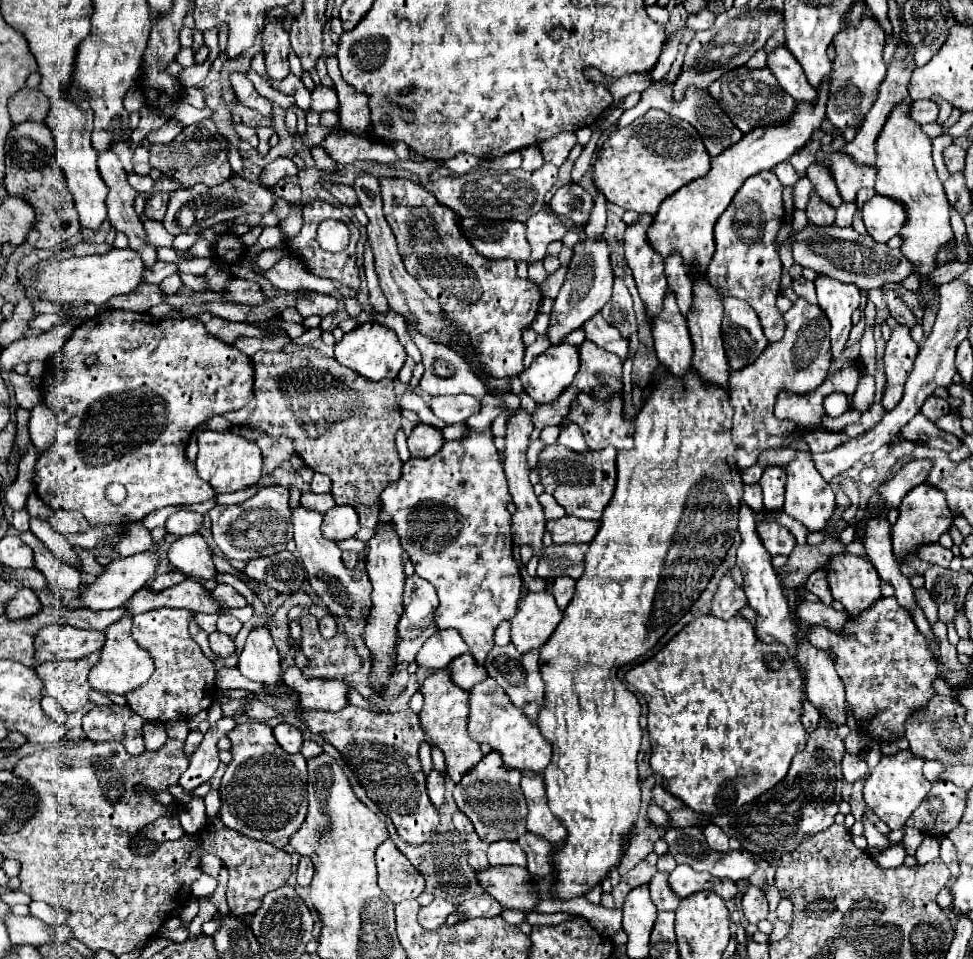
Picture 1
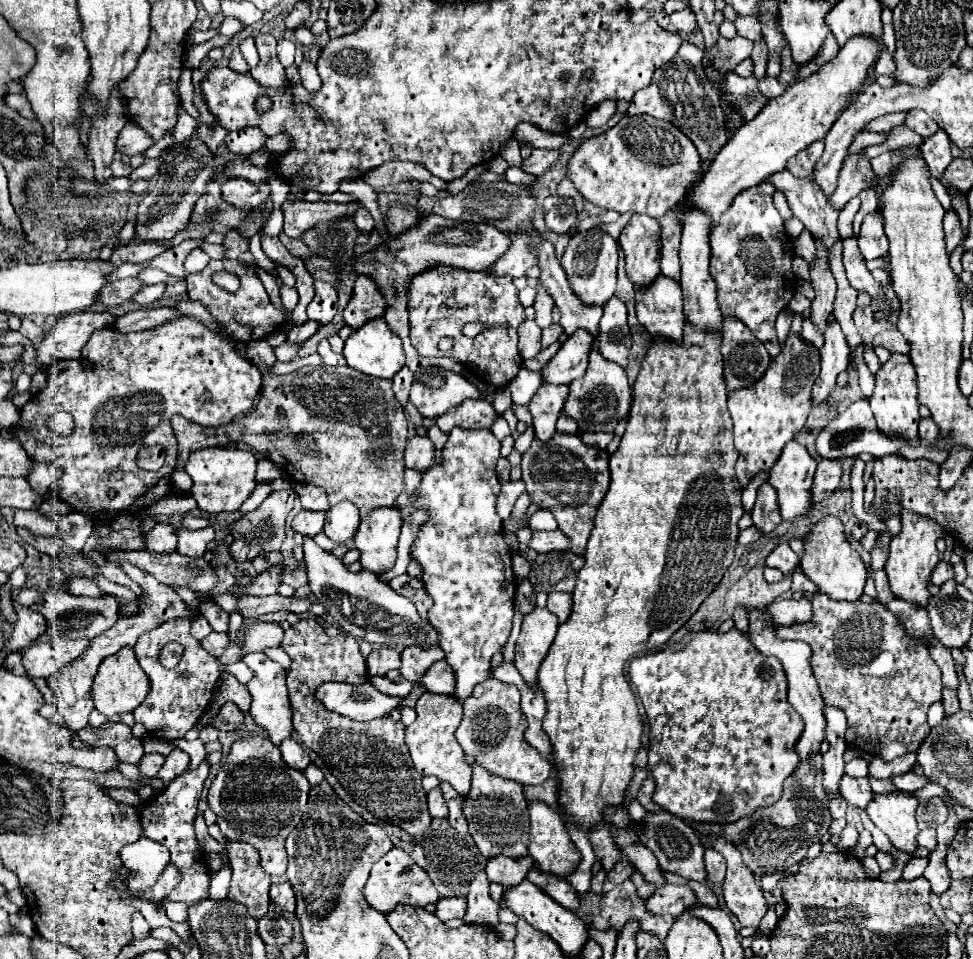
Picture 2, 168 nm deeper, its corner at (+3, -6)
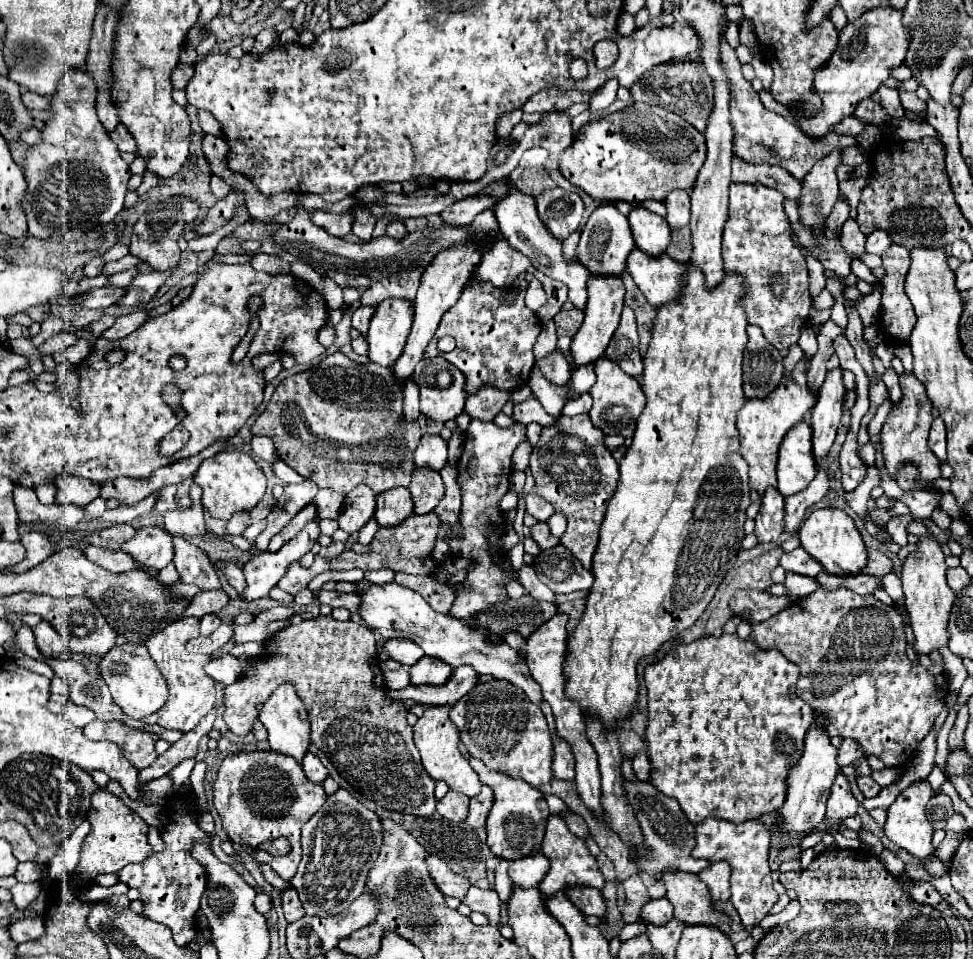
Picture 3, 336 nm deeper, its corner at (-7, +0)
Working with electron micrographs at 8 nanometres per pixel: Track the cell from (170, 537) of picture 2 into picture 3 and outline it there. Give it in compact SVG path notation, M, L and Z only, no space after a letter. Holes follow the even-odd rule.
M160 526L138 528L136 534L120 546L120 550L130 554L138 568L162 570L174 558L172 536Z

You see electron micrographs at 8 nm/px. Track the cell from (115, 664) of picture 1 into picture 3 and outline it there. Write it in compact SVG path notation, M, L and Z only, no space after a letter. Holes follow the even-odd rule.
M122 644L114 646L100 662L98 672L104 678L104 682L110 686L114 702L124 710L124 714L132 718L146 718L154 712L158 712L166 700L168 700L168 686L164 676L160 674L158 666L148 654L146 646L134 646L134 644Z

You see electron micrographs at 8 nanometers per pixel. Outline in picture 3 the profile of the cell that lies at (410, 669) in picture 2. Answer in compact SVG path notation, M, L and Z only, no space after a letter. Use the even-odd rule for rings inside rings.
M402 638L388 640L388 642L384 644L384 652L386 652L392 660L400 662L400 664L406 666L406 668L414 666L414 664L424 656L422 648L418 648L418 646L416 646L414 642L410 642L410 640L402 640Z

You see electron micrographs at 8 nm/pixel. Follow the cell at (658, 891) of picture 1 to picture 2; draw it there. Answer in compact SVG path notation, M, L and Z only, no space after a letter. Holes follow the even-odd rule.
M646 912L640 918L640 928L646 930L646 932L654 932L660 940L664 940L672 922L674 922L674 918L670 914L648 914Z

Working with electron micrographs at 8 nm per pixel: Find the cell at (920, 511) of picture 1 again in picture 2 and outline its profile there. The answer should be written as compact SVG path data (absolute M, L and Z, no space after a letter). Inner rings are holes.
M902 510L900 520L902 520L902 530L900 530L900 534L896 534L892 538L888 562L884 566L888 580L890 580L890 590L904 600L912 600L912 602L926 606L926 602L930 598L930 592L926 588L928 578L930 578L930 572L934 570L934 566L940 562L940 556L936 550L936 540L944 536L944 528L938 526L932 518L926 518L912 510Z

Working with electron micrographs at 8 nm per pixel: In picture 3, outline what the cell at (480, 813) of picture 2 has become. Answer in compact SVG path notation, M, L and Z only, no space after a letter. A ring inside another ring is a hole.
M470 758L468 762L474 768L474 772L478 772L480 780L494 790L494 806L492 806L492 810L488 814L488 822L486 822L490 850L498 858L506 858L506 860L518 860L518 858L526 858L526 856L540 852L540 844L542 844L542 838L546 832L546 820L550 816L550 810L548 810L548 804L546 804L542 792L532 788L530 784L526 784L524 780L516 780L516 778L504 776L500 772L488 770L476 758Z

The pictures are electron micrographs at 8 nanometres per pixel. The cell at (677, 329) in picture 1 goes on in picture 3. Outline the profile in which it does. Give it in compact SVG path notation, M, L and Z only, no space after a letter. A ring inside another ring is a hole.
M634 248L626 260L626 270L650 304L662 306L680 298L686 266L668 258L668 254L646 256Z

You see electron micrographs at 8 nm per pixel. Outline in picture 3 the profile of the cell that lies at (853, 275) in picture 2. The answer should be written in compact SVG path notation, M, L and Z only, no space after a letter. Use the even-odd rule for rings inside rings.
M848 218L846 224L842 226L840 242L842 242L842 246L844 246L848 252L864 252L866 236L860 232L860 228L858 228L858 224L856 224L854 218Z

